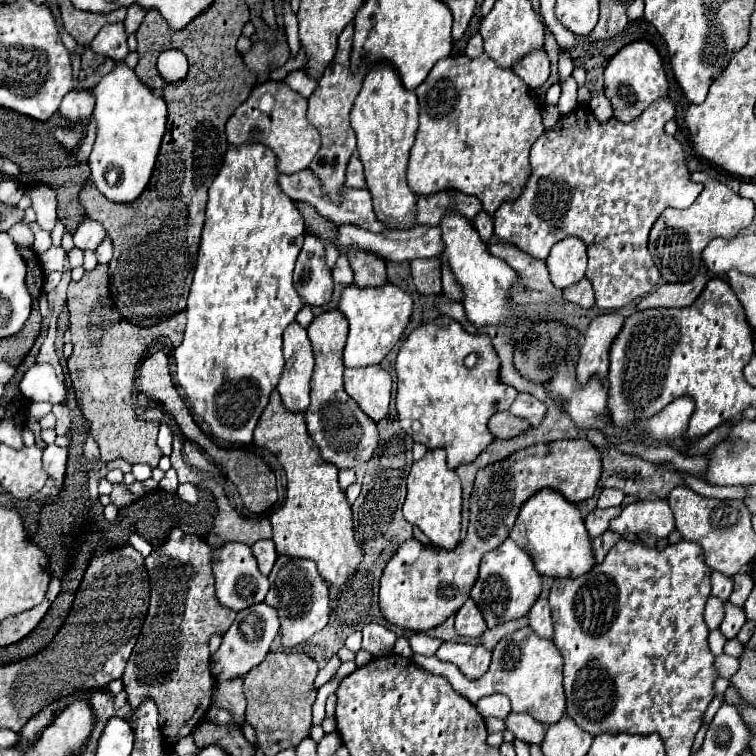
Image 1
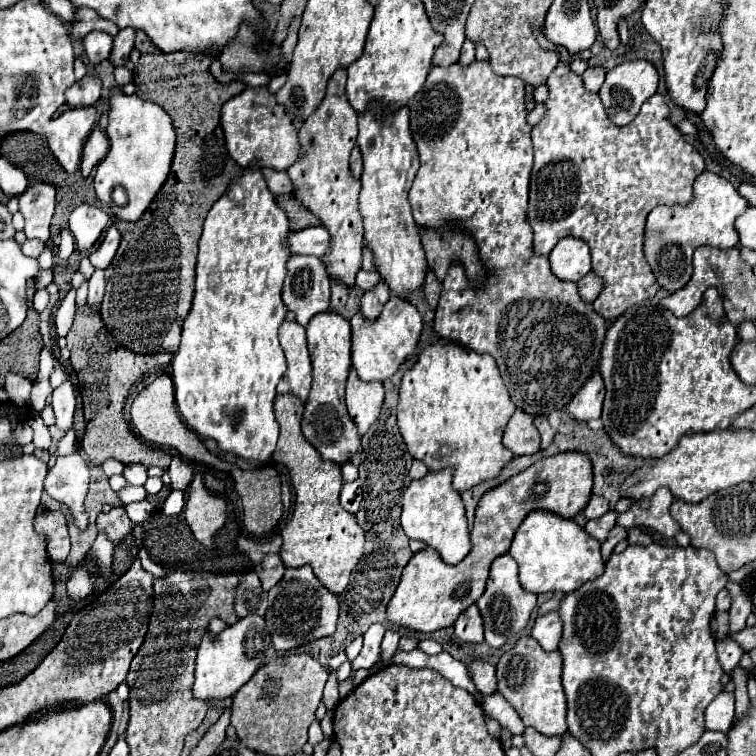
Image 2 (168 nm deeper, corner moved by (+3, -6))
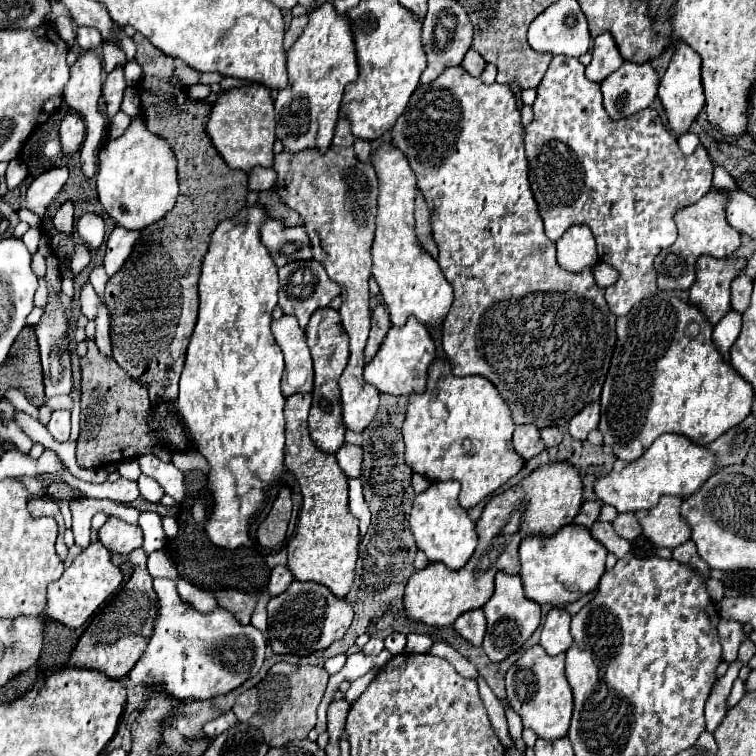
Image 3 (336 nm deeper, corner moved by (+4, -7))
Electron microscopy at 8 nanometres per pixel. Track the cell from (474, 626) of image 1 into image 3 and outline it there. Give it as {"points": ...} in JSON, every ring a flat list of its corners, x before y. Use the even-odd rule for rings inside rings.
{"points":[[474,609,474,611,466,611,462,613,456,621,454,621,454,631,460,633,466,641,470,641,472,645,480,647,484,633,486,633,486,617,482,613,482,609]]}

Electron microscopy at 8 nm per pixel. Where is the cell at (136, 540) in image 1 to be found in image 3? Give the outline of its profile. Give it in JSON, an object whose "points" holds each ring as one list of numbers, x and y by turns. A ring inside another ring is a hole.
{"points":[[154,579,154,591,160,609,154,619,154,633,130,671,132,683,158,685,180,701,200,701,226,695,260,671,266,637,254,625,240,625,238,619,226,609,220,609,220,605,210,613,196,611,180,599,172,579]]}

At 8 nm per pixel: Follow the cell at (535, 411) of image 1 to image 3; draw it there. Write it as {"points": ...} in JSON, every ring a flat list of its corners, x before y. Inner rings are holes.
{"points":[[546,427,540,431,540,435,542,435,542,441,546,443,546,447,556,447,562,441,562,435,556,427]]}

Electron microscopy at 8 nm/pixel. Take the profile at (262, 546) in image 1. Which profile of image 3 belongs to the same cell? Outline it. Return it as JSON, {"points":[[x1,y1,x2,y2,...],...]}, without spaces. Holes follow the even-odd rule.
{"points":[[274,567,272,575,270,575,270,583,268,583,268,593,272,597,278,593,284,593,292,581,294,581,294,577,286,567]]}

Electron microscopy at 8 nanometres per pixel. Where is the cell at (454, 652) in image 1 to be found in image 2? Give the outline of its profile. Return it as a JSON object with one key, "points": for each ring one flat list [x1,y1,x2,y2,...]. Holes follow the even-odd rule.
{"points":[[475,660,475,662,467,664,467,670,469,670,469,676,471,676,475,688,481,694,493,694,495,692,497,680,495,680,495,666,493,664,483,662,483,660]]}

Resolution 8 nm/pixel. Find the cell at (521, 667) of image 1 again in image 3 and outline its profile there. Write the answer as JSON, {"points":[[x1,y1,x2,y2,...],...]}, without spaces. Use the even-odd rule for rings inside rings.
{"points":[[534,645,506,673,506,693,512,709,520,715,522,725,532,729,540,739,562,739,568,735,572,689,564,675,564,657,564,653,550,657,540,645]]}

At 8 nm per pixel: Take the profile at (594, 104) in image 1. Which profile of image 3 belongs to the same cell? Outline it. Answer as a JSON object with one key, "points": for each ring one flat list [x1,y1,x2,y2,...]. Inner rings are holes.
{"points":[[602,33,594,39,594,51,592,51,592,61,586,67,586,77,594,83,604,81,610,73,614,73,624,59,618,53,618,47,612,39,610,33]]}

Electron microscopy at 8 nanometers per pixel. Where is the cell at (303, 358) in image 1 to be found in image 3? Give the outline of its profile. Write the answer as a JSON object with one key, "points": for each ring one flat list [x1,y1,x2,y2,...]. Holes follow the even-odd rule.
{"points":[[284,315,272,321,272,333,286,359,282,395,290,397,300,391,312,391,312,357,306,345,306,335,298,325,298,319,294,319,292,315]]}

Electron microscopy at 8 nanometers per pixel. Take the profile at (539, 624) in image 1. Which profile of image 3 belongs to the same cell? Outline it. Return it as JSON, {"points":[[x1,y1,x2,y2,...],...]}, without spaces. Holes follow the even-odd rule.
{"points":[[558,607,550,609,550,613,546,615,540,645,546,649,548,655,564,653,574,643,570,635,570,619,572,615,566,609,558,609]]}

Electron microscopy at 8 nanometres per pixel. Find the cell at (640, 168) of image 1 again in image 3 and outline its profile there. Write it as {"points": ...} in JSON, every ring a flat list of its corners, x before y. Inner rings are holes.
{"points":[[558,55,552,59,542,83,536,87,536,101,532,105,534,109,534,119,528,127,524,127,524,147,526,147,526,157,528,157,528,169,530,169,530,187,534,193,534,199,538,203,540,215,544,219,544,227,546,227,546,235,550,237,550,241,558,241,566,229,570,229,572,225,588,225,596,237,596,247,598,247,598,255,600,261,612,265,614,269,620,271,620,279,606,289,606,301,612,309,612,313,616,313,618,317,626,315,636,303,640,303,646,297,652,297,658,287,656,287,656,271,654,271,654,257,662,251,668,249,674,241,676,241,676,223,674,223,674,215,676,211,694,205,700,197,704,197,704,193,710,191,712,187,712,159,708,157,706,149,702,145,698,145,698,149,692,155,684,155,678,147,678,143,674,141,674,137,668,133,668,127,662,123,660,115,654,109,644,109,642,113,636,113,634,117,626,117,626,119,610,119,602,107,602,93,600,93,600,85,594,81,588,81,584,75,584,65,574,59,574,57,566,57,566,55]]}

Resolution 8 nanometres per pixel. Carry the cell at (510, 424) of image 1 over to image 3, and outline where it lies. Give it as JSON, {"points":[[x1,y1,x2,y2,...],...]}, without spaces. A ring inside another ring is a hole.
{"points":[[518,425,514,431,514,449,526,461,540,455,546,449,540,439,540,429,536,425]]}

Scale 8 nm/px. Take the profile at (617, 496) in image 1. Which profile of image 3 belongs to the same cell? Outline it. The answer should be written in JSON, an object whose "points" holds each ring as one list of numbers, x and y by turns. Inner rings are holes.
{"points":[[586,501,586,503,582,503,582,509,580,509,580,513,576,515,574,525,592,527,592,523,594,523,596,517,598,517,598,513,600,513,600,503,598,503,598,501]]}

